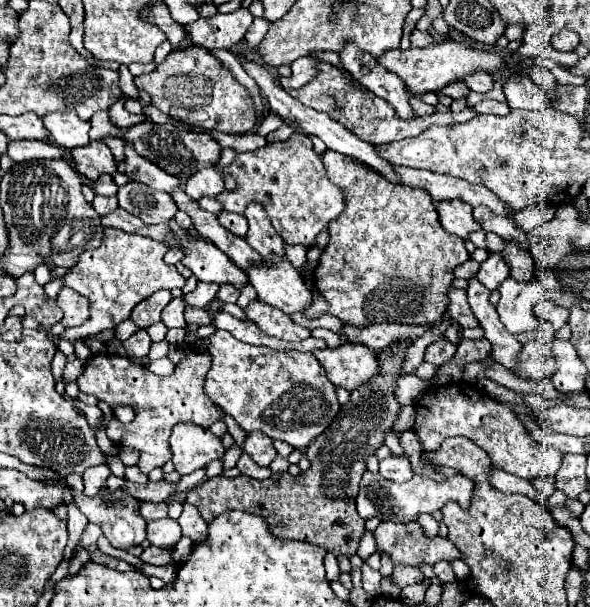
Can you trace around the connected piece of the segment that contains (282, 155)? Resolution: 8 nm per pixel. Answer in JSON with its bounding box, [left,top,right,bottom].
[215,133,345,247]

